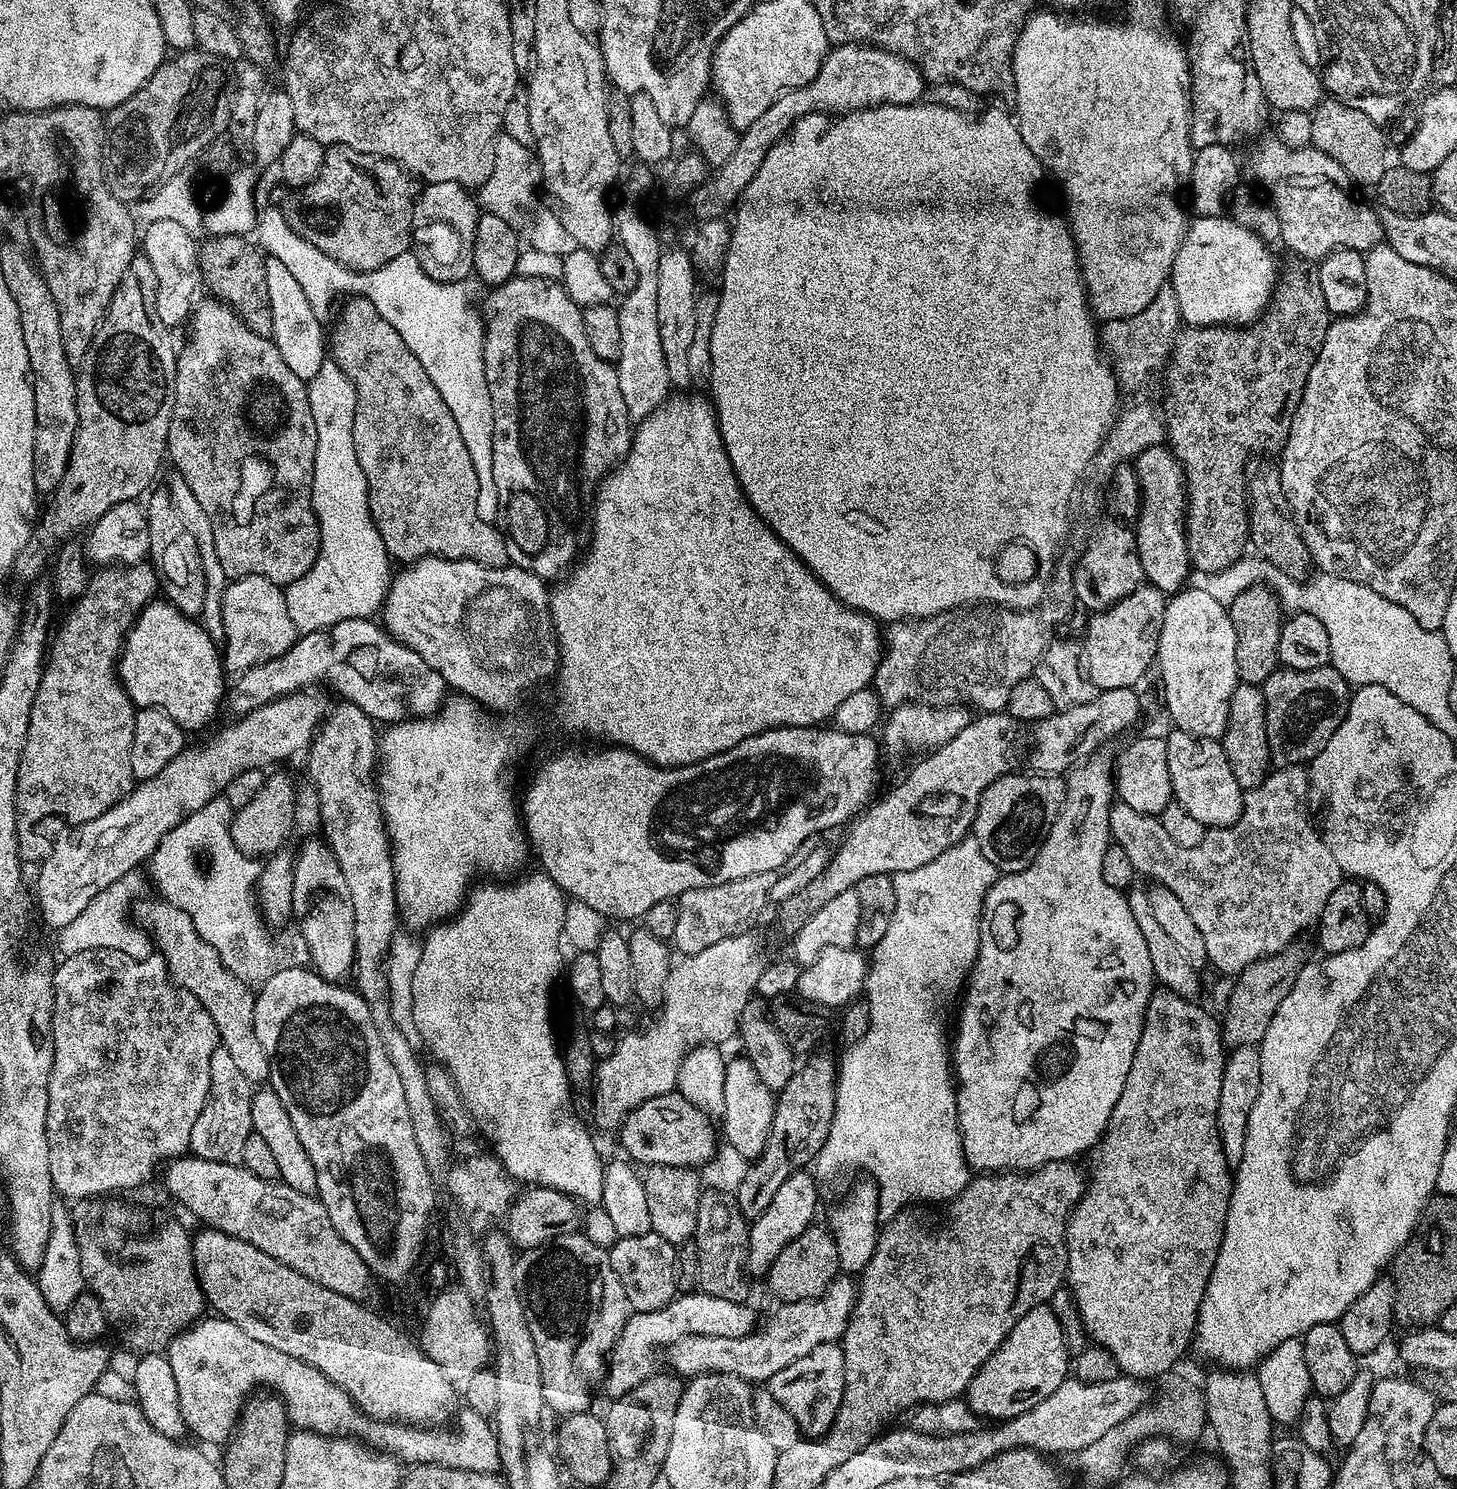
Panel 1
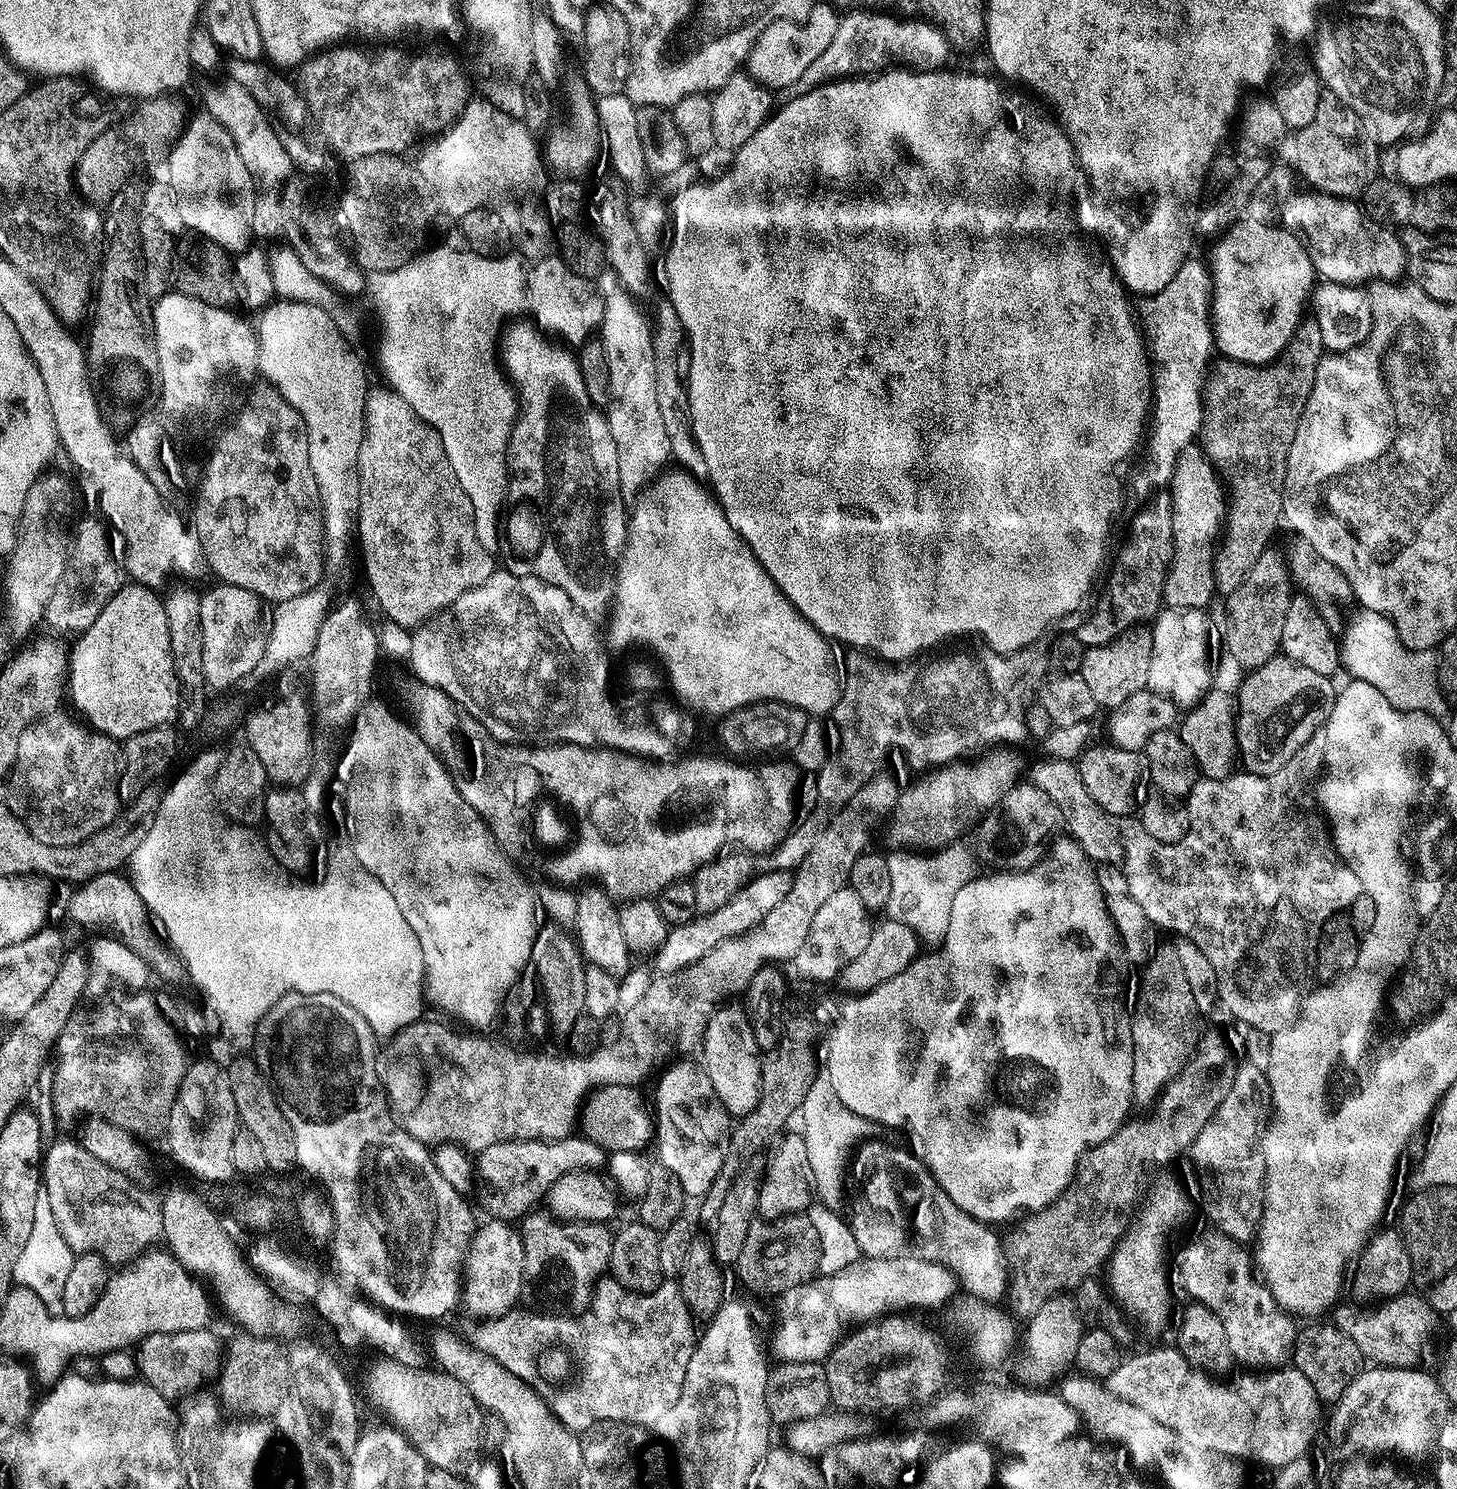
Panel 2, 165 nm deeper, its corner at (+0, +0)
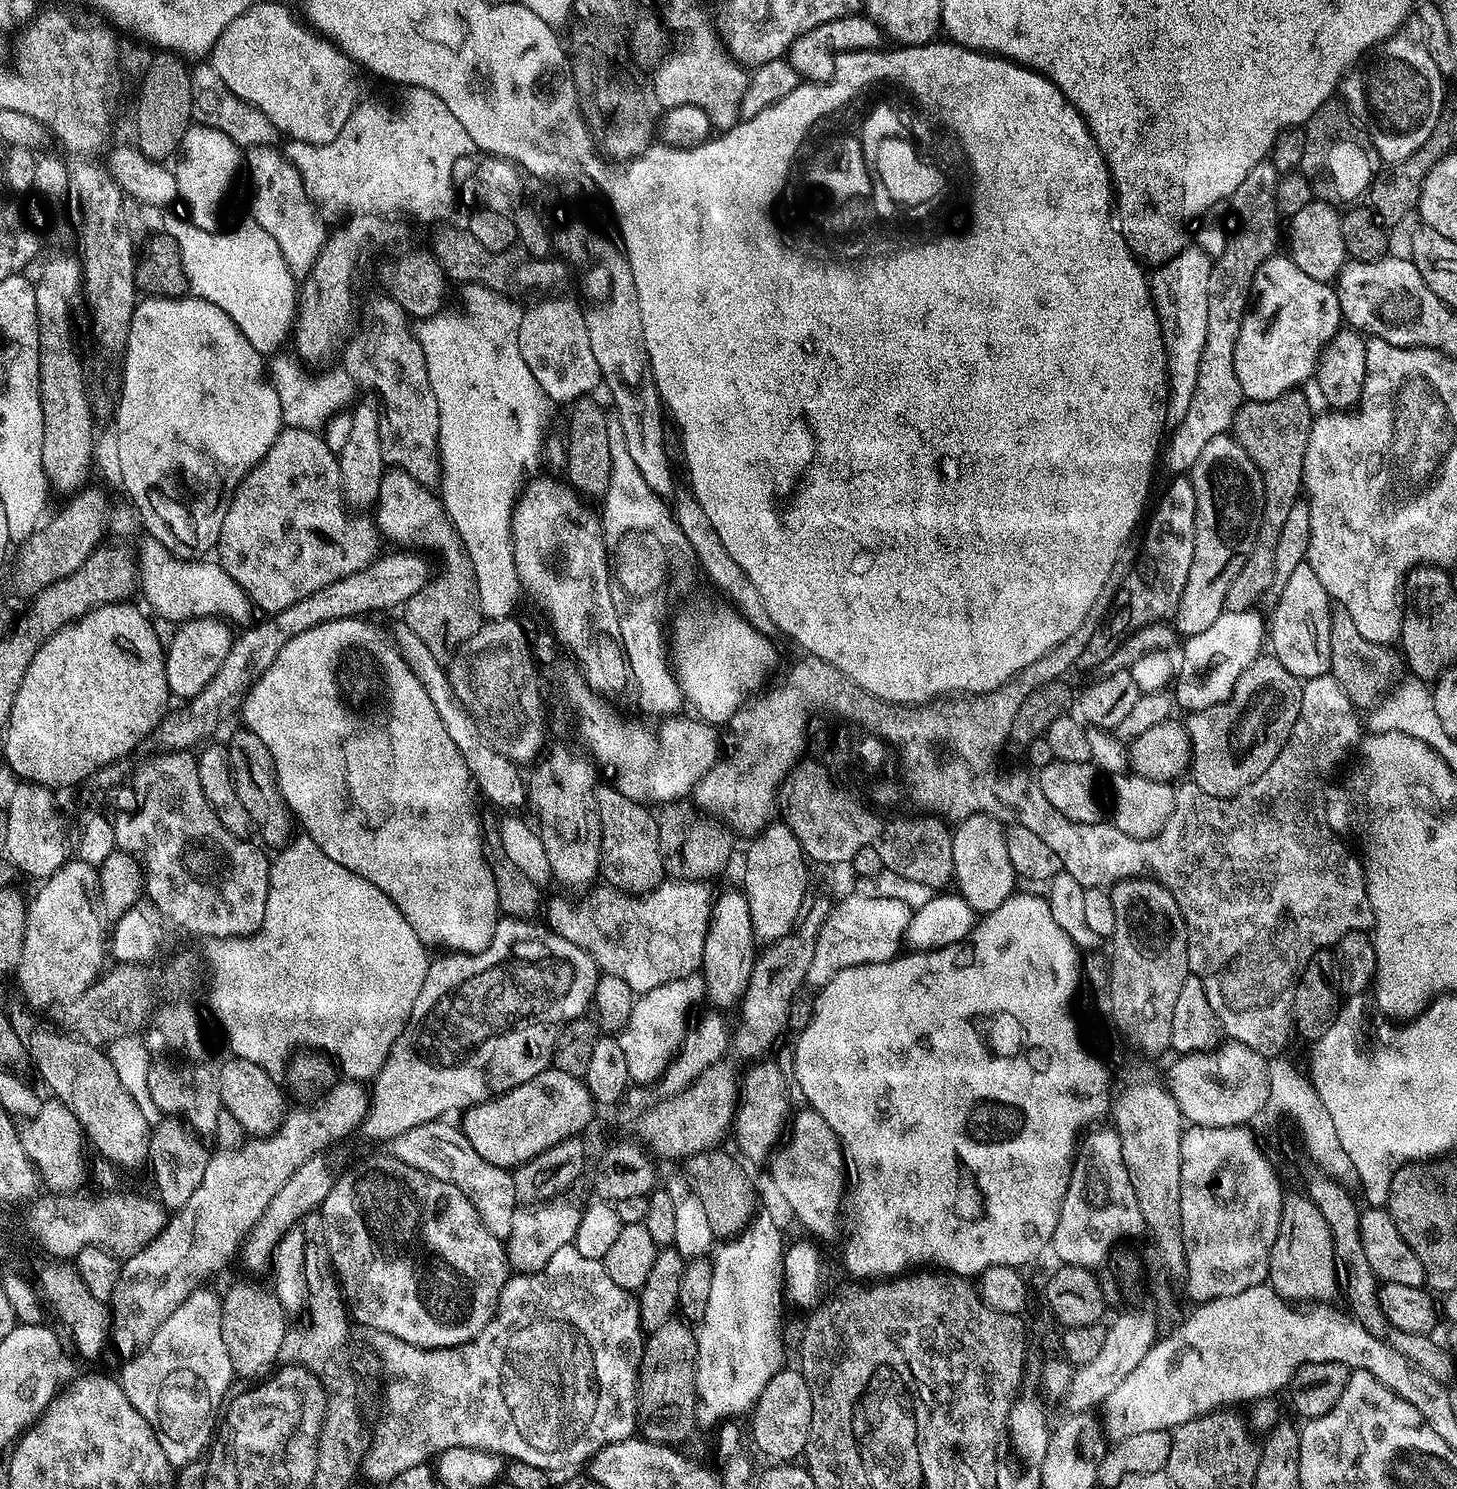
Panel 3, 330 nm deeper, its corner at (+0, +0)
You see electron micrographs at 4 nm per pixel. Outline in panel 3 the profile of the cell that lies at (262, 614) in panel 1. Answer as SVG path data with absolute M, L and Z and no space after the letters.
M220 618L185 620L175 630L177 632L173 634L172 641L167 641L164 658L168 690L173 696L191 698L197 696L218 674L226 656L230 654L234 632Z

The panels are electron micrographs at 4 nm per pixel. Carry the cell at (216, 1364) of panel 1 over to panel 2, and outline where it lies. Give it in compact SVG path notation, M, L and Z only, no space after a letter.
M205 1327L193 1332L145 1336L148 1344L139 1341L144 1348L144 1356L134 1356L134 1360L144 1360L143 1372L148 1372L148 1376L143 1383L154 1386L154 1390L158 1390L165 1400L176 1402L179 1396L191 1390L192 1385L200 1386L207 1376L215 1377L222 1367L222 1344L220 1348L215 1334L210 1331Z

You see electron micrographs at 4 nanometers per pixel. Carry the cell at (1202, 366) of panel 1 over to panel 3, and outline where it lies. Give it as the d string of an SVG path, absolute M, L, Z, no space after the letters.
M1293 390L1273 400L1244 402L1232 420L1231 435L1242 446L1242 450L1250 454L1250 458L1262 474L1264 515L1260 525L1260 536L1246 566L1238 570L1238 578L1234 578L1234 582L1230 582L1230 590L1226 590L1226 612L1247 612L1255 609L1256 599L1268 587L1273 587L1276 578L1274 550L1278 534L1282 534L1282 526L1290 514L1290 506L1297 504L1302 496L1306 446L1310 442L1310 430L1314 419L1314 411L1312 412L1307 398L1302 393L1303 391Z

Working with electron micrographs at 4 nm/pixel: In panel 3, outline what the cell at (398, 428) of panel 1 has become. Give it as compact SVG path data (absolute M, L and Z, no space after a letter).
M388 470L383 473L374 512L376 512L374 524L383 539L385 536L390 543L401 544L399 547L404 550L422 550L420 548L425 548L426 551L433 552L440 559L440 573L437 576L435 573L428 583L422 586L403 605L404 616L402 616L402 620L403 623L408 624L413 634L417 635L429 647L430 653L436 656L438 661L447 661L461 644L466 643L470 638L474 638L474 634L478 634L482 623L478 582L474 574L474 566L464 549L462 538L453 526L452 519L445 512L444 502L439 495L429 485L420 484L414 478L410 478L410 474L399 470Z

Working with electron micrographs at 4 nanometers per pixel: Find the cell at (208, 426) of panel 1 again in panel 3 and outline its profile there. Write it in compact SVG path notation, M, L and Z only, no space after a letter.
M285 427L278 434L278 438L267 454L256 463L244 481L236 487L236 491L232 493L232 501L228 504L226 510L226 518L222 522L222 534L218 538L214 552L218 557L218 563L224 568L226 574L230 576L248 593L249 599L253 605L264 614L273 614L286 610L296 602L301 602L310 594L328 586L331 583L338 582L339 579L346 578L348 575L354 574L356 571L362 570L378 556L376 548L376 540L378 541L378 532L375 527L363 528L360 524L351 524L347 516L344 514L345 509L342 507L341 489L340 489L340 472L337 453L328 449L324 444L316 444L317 433L306 428L289 428Z

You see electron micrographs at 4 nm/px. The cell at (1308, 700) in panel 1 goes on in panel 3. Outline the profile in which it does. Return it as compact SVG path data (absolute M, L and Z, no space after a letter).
M1257 655L1246 671L1237 678L1237 684L1229 700L1204 708L1201 712L1192 712L1189 720L1186 720L1189 738L1192 739L1191 783L1206 790L1206 794L1223 800L1236 796L1239 792L1245 792L1286 746L1300 717L1303 693L1304 686L1301 680L1290 674L1290 670L1286 670L1286 666L1282 666L1282 662L1278 662L1275 656Z

